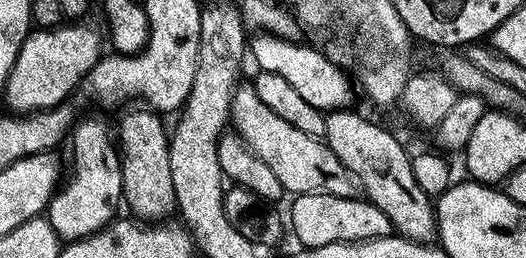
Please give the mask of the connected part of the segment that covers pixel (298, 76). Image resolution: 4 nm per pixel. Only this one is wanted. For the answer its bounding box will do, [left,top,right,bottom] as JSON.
[251,34,354,110]

